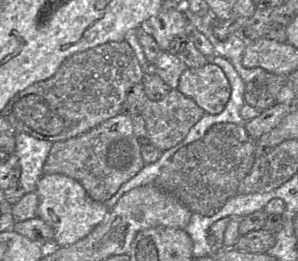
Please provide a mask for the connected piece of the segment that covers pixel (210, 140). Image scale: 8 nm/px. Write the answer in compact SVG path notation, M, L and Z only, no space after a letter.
M217 123L203 137L175 152L161 167L153 184L176 197L190 211L212 216L228 199L238 195L238 186L254 161L255 141L247 133L244 124Z

